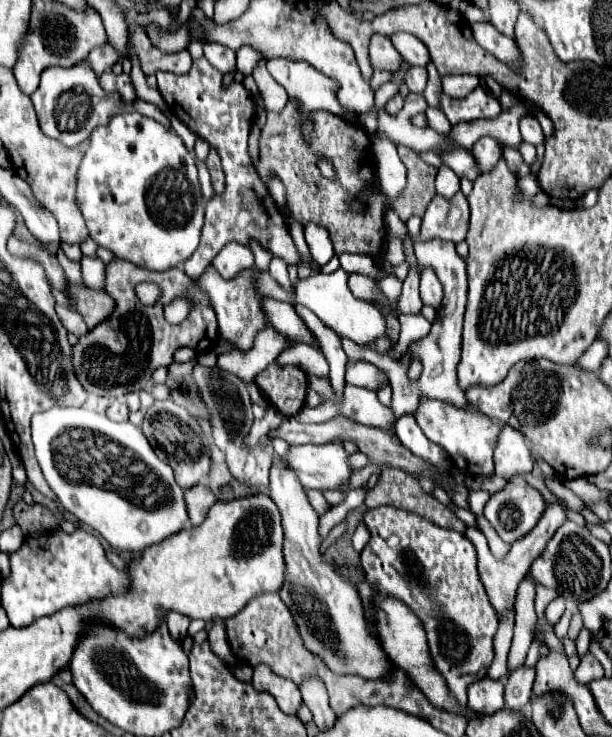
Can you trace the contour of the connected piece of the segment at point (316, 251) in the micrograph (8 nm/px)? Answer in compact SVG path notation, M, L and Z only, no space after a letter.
M307 223L303 227L303 233L305 233L309 253L317 265L325 265L331 261L331 257L335 257L335 249L329 239L329 231L325 227L315 225L315 223Z

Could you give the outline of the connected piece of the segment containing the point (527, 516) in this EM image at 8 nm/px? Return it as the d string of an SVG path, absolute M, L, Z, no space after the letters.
M513 477L503 491L491 495L483 515L505 543L515 543L537 525L543 511L541 493L521 477Z

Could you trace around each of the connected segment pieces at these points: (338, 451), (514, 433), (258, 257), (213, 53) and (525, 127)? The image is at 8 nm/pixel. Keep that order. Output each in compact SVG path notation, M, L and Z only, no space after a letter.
M341 441L327 445L291 445L281 463L295 471L305 489L339 489L351 475Z
M505 425L497 439L495 449L495 475L499 477L513 477L517 473L531 473L533 459L529 455L529 447L521 431Z
M253 245L253 257L255 257L255 267L257 269L261 269L261 271L265 271L267 267L269 267L269 253L265 253L261 247L257 247L257 245Z
M209 43L205 47L205 57L213 67L217 67L221 73L235 71L235 51L217 43Z
M529 115L521 119L521 135L523 135L525 143L531 143L535 147L545 141L545 135L543 135L539 123L533 117L529 117Z

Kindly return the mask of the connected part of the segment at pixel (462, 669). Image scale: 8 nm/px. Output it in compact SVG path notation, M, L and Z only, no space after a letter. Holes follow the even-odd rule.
M393 507L369 509L363 523L371 533L369 543L361 551L361 567L369 581L359 587L359 596L371 631L378 637L373 617L375 595L381 593L403 599L409 609L425 621L435 667L443 673L457 701L467 705L467 685L487 675L493 661L493 637L499 627L497 615L477 575L473 543L457 531L441 529L419 515ZM399 571L407 571L407 579Z

